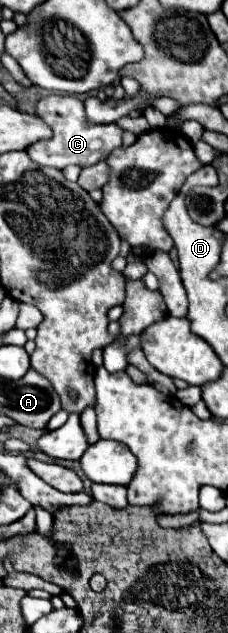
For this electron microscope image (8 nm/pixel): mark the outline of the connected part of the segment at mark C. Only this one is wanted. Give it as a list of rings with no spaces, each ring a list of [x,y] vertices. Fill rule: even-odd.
[[[49,95],[41,101],[35,103],[35,115],[49,123],[53,129],[51,139],[43,139],[39,143],[33,143],[27,147],[27,155],[43,165],[43,167],[55,167],[55,169],[65,169],[67,165],[79,165],[79,167],[89,167],[101,159],[105,159],[113,149],[123,145],[123,133],[117,123],[109,125],[95,125],[85,119],[85,105],[81,99],[73,95]]]

